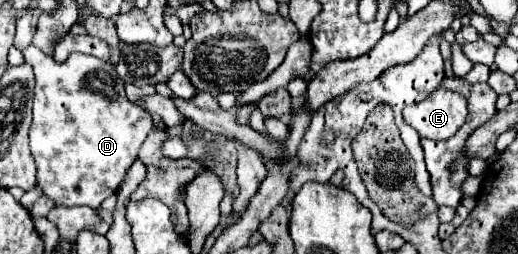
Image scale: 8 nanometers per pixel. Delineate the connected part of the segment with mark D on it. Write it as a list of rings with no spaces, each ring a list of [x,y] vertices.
[[[33,44],[22,54],[36,75],[30,153],[38,169],[38,187],[56,205],[88,205],[98,209],[106,197],[116,193],[120,181],[124,181],[124,173],[128,173],[132,161],[136,161],[138,149],[152,129],[152,117],[126,99],[124,81],[108,61],[84,53],[72,53],[64,63],[58,63]]]

